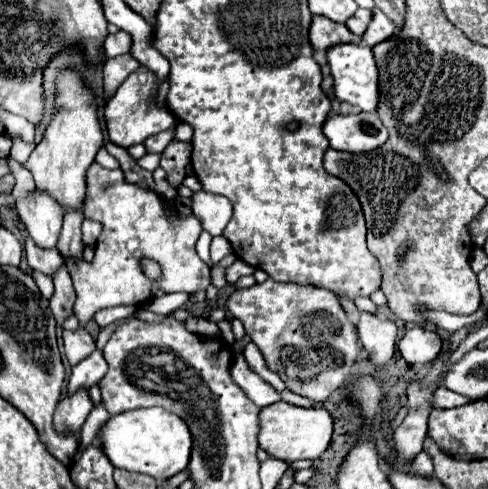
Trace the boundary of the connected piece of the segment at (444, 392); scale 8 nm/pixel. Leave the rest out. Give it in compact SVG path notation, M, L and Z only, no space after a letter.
M440 386L432 394L432 408L456 408L460 404L468 404L470 400L466 396L460 396L456 392L450 392L448 388Z

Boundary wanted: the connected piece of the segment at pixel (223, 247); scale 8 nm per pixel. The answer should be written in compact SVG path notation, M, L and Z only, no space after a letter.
M223 235L213 237L210 245L210 258L213 264L219 263L230 253L232 253L231 244Z

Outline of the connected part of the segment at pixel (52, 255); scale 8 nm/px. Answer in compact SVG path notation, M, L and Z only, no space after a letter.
M12 206L12 212L14 212L14 216L16 216L16 226L18 226L18 230L24 234L24 240L26 240L24 250L26 250L26 260L28 260L30 268L52 276L52 272L56 272L56 268L60 268L60 266L64 264L62 254L60 254L56 248L48 250L48 248L36 246L34 240L28 236L28 232L26 232L26 228L24 228L24 222L18 218L18 212L16 212L14 206Z

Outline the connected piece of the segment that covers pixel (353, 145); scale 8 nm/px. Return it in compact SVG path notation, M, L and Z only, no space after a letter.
M370 112L330 116L322 130L330 140L330 148L352 154L372 152L388 140L388 130L380 122L378 114Z

